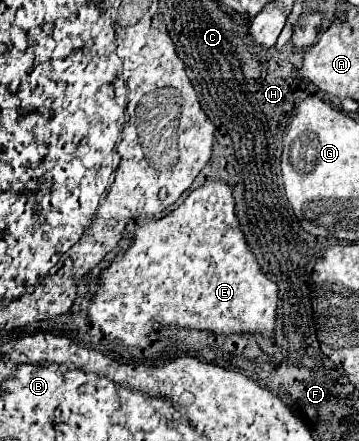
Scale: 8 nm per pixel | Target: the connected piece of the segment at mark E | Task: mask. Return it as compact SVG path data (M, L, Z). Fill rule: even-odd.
M207 181L167 217L135 225L129 249L119 261L113 261L105 269L101 281L97 293L89 299L89 317L101 327L107 339L119 341L121 345L145 347L151 341L149 337L165 325L209 329L217 335L259 333L267 339L273 337L277 285L259 271L259 265L243 239L235 217L235 201L227 183Z

